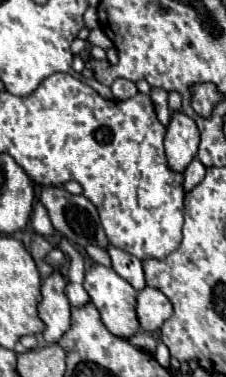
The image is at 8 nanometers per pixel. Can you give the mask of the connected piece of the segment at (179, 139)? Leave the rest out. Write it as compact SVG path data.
M173 112L165 136L165 152L171 170L183 172L187 164L195 158L199 146L199 130L193 118L183 112Z

